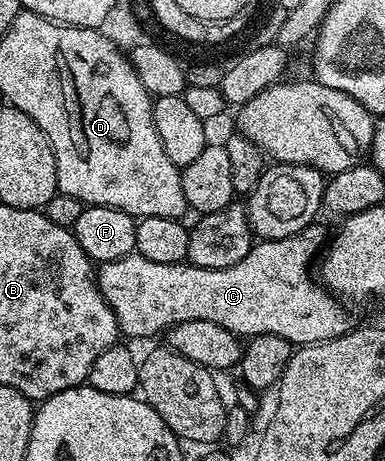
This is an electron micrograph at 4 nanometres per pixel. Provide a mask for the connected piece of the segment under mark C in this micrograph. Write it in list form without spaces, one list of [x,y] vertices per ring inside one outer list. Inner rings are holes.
[[[314,222],[303,231],[291,234],[287,238],[254,243],[247,258],[243,258],[243,262],[235,262],[235,266],[227,266],[223,270],[196,268],[194,264],[188,262],[180,264],[151,262],[134,254],[125,256],[122,260],[100,265],[95,272],[95,283],[107,306],[115,314],[122,337],[157,336],[160,332],[162,335],[183,322],[215,322],[215,326],[231,330],[238,338],[278,336],[287,338],[287,342],[295,346],[334,340],[344,332],[350,331],[348,312],[350,309],[328,288],[318,283],[314,273],[313,276],[309,273],[309,267],[312,264],[314,267],[315,257],[322,251],[327,240],[327,232],[325,236],[319,224]]]

